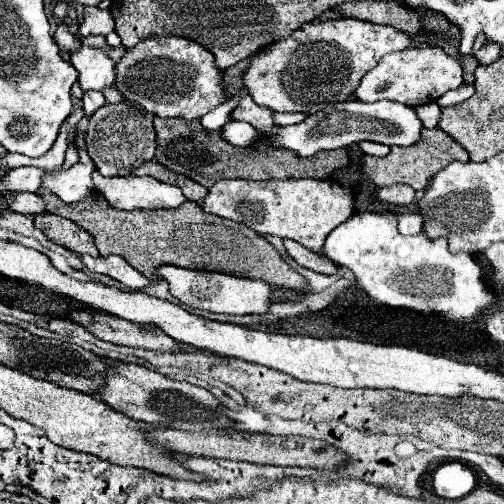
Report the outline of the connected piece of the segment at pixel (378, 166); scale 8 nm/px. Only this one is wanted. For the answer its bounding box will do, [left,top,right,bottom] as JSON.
[361,128,469,190]

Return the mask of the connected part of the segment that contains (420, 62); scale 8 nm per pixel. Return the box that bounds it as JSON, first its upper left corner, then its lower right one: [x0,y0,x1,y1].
[355,46,463,106]

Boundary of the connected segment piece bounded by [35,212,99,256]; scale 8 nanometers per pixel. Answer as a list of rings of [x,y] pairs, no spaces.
[[[43,212],[43,214],[35,216],[35,226],[39,230],[43,230],[45,236],[55,244],[61,244],[77,254],[99,256],[99,250],[95,246],[93,236],[89,236],[87,230],[79,228],[75,222],[71,222],[67,218]]]

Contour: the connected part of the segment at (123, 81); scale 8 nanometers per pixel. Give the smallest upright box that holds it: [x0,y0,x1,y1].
[115,36,227,118]

